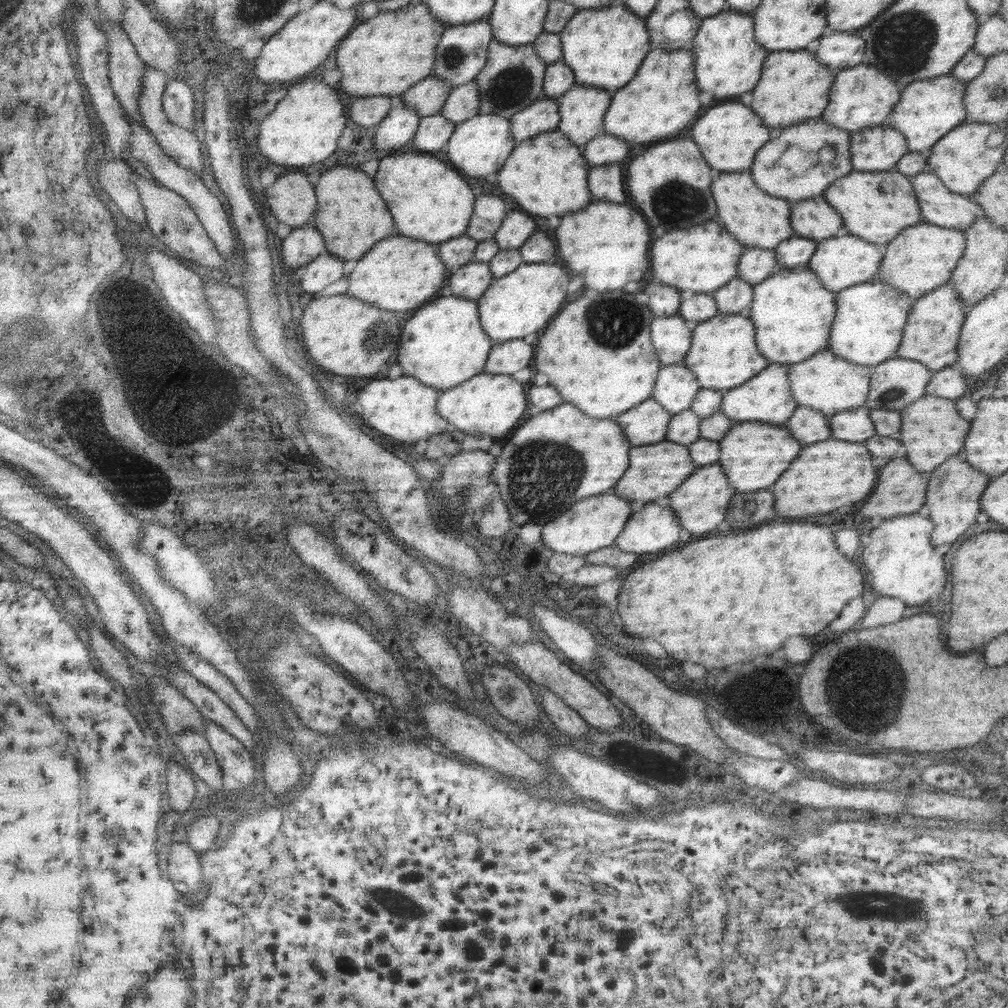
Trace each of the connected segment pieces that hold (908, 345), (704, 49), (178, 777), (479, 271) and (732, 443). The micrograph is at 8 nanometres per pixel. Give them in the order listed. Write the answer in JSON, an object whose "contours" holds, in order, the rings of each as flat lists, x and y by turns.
{"contours":[[[942,285,921,296,912,305,896,358,924,363,938,372,957,362,960,331,966,318,966,305,952,285]],[[726,9,701,19,691,46,699,92,710,92,714,98,720,99,739,97,753,90,762,76,764,61,770,53,755,41,754,27,750,14,738,14]],[[169,760,165,777,167,782,165,792,169,797,170,806,176,812,184,812,186,808,190,808,194,794,196,794,196,785,194,785,192,773,188,773,187,769]],[[472,260,451,274,448,288,454,296,477,301,494,280,488,263]],[[743,421,735,423,721,438,720,458,717,464,726,473,726,478,732,488,740,492,756,492,772,486,784,470,792,464,792,460,800,454,800,442,783,426]]]}

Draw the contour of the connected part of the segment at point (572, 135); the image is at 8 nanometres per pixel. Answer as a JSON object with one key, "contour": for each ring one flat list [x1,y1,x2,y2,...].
{"contour":[[572,85,559,99,560,122,557,129,566,135,573,145,583,148,588,141,602,134,604,115,611,103,611,96,601,88]]}

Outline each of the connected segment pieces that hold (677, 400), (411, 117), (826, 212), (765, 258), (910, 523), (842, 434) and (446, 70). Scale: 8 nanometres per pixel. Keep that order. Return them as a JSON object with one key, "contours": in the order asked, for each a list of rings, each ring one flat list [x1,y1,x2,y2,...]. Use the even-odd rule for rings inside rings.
{"contours":[[[672,364,660,368,660,371,658,371,651,398,656,402,659,402,664,407,664,410,675,415,688,409,691,406,694,397,700,393,700,390,702,389,700,388,700,383,698,382,696,375,692,374,684,364]],[[396,99,388,114,374,127,378,155,392,153,414,138,421,116,404,101]],[[822,196,791,203,790,222,796,235,816,242,836,237,845,230,840,213]],[[746,248,739,258,737,276,755,285,778,272,780,268,773,250]],[[919,513,875,522,870,534,870,544,862,554,867,582,874,592,878,592,880,596,898,598,908,606,920,606,930,598,936,598,944,590,948,574,944,570,944,556,936,554,930,542,933,528,932,519,922,517]],[[866,406,848,409,829,417,831,438,845,440,851,443,864,443,875,435,870,409]],[[486,19,448,27,437,46,436,60,430,75,448,83,451,88,474,81,478,73,486,66,488,45,492,39,492,28]]]}

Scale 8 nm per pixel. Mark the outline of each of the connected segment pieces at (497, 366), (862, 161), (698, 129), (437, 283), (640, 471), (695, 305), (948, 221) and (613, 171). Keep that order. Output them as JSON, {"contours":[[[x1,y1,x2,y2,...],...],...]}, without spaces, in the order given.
{"contours":[[[524,339,509,340,503,343,494,342,483,373,512,376,529,366,534,353,532,345,527,344]],[[888,125,851,133,850,150,853,170,869,173,892,170,909,152,906,137]],[[736,101,712,107,692,126,692,140,700,147,703,159,714,171,740,172,751,168,756,153,771,139,775,131,768,128,750,108]],[[400,235,383,238,366,256,358,259,357,266,348,277,346,295,392,312,423,307,438,295,438,290,444,284,447,266,438,254,438,247]],[[666,438,653,445,631,447,630,466,626,474,620,478,620,482,614,486,614,491,629,501,652,503,657,498,672,494,696,469,688,447]],[[692,291,681,293,681,303,677,314,687,320,693,329,697,324,706,322,718,313,719,310,713,295,696,294]],[[925,171,911,181,924,223,965,230,983,215,973,198,948,190,937,174]],[[618,164,594,167,588,172,588,188,592,196,604,202,632,202,626,196,626,182,622,178,622,168]]]}

